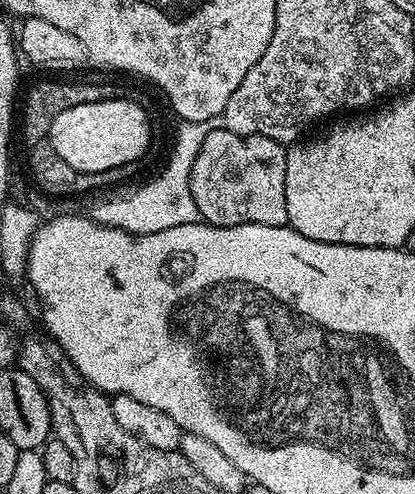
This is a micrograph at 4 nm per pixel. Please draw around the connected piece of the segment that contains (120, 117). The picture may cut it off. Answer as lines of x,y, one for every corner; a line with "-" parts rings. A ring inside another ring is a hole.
131,98
111,99
94,101
90,105
74,105
74,109
65,109
64,112
58,113
58,117
54,117
54,125
50,129
47,141
52,144
58,158
72,165
74,170
86,174
94,174
126,165
127,162
143,160
144,150
152,139
152,127
148,124
147,113
138,104
132,102

